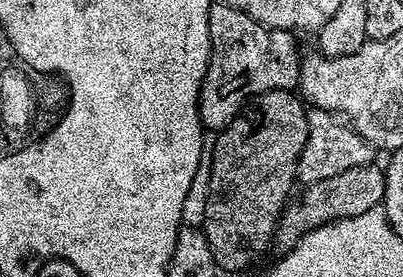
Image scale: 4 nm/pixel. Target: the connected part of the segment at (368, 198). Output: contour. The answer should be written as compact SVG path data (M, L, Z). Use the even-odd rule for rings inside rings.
M376 164L346 168L346 172L338 172L338 176L330 176L330 180L309 182L303 187L304 198L297 197L289 201L280 216L280 224L276 227L275 245L291 248L299 242L302 236L327 222L337 222L340 218L362 216L362 212L370 212L370 208L381 205L386 192L384 170Z

